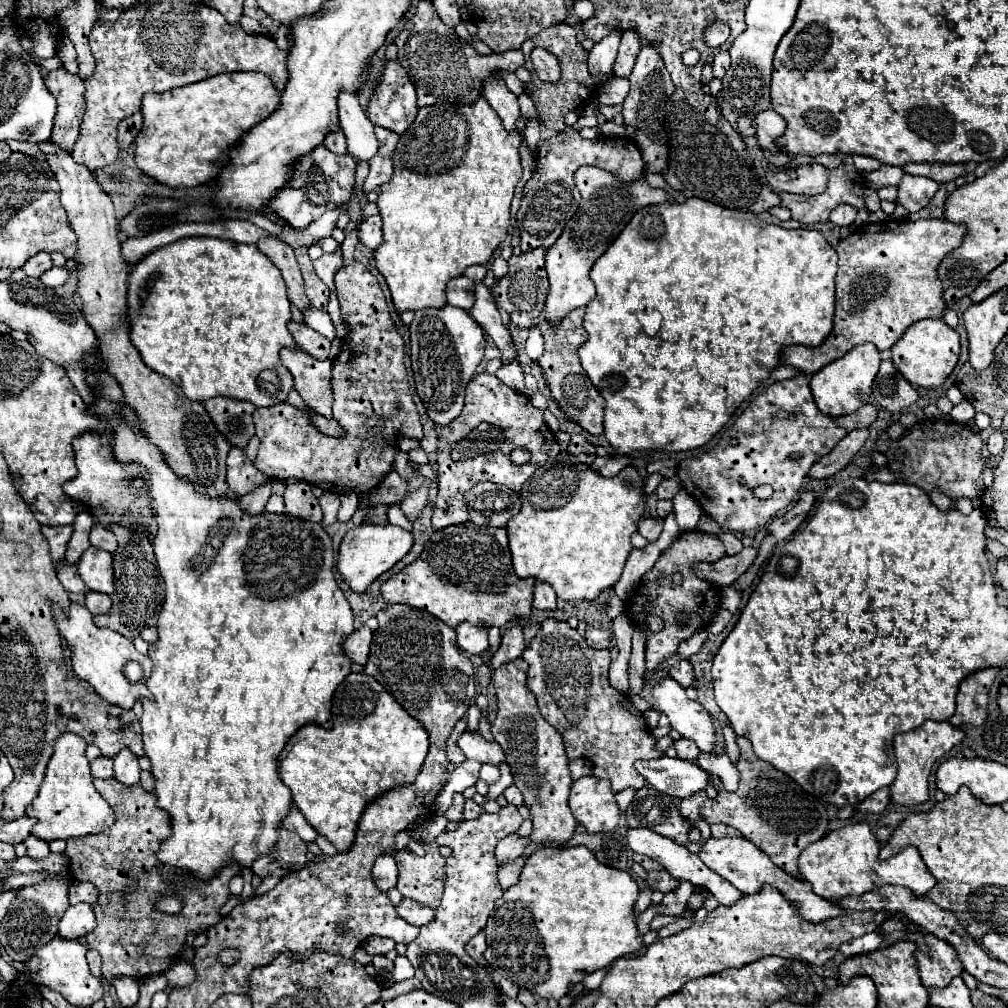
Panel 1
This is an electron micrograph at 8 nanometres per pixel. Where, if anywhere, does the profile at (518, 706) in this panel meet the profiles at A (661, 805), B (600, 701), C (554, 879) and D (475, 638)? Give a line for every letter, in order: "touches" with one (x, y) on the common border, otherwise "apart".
A: apart
B: touches (539, 709)
C: touches (554, 844)
D: apart

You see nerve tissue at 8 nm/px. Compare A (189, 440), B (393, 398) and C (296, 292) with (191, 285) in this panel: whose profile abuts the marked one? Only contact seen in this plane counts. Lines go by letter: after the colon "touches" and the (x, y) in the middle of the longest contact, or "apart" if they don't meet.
A: touches (139, 351)
B: touches (271, 405)
C: touches (277, 268)

